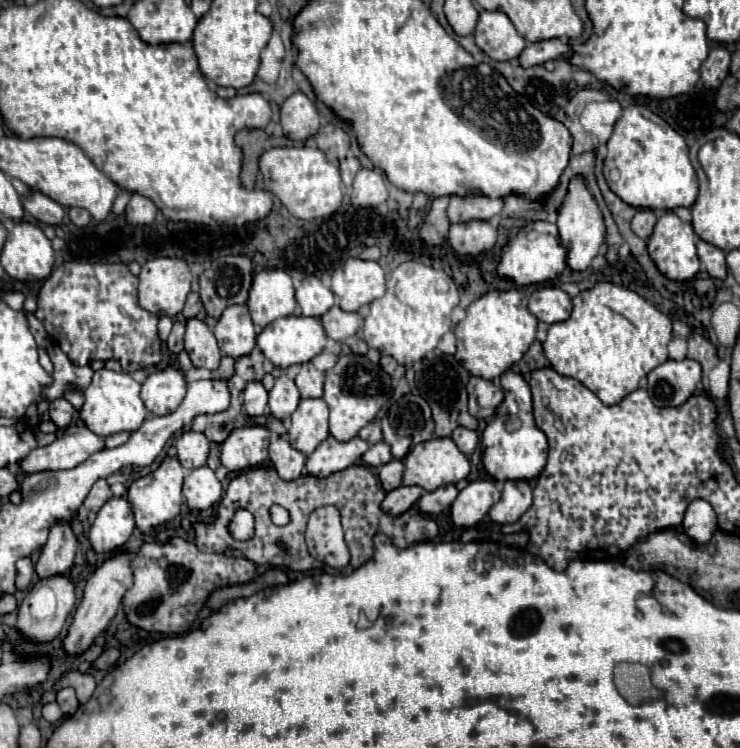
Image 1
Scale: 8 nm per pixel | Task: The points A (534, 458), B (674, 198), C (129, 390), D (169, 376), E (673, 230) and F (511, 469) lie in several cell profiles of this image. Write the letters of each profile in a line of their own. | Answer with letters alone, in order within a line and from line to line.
A F
B
C
D
E

